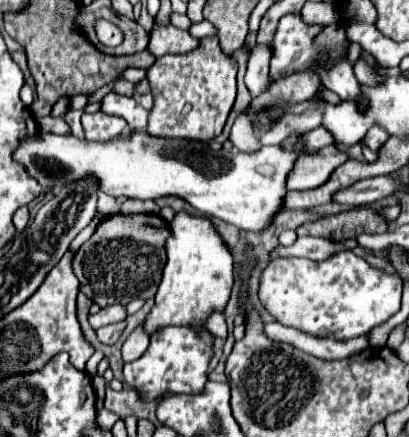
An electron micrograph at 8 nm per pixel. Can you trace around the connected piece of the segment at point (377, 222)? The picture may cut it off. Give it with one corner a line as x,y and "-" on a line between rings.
361,207
337,215
323,217
313,223
303,223
297,233
299,237
303,235
313,235
313,237
331,237
333,241
345,241
353,239
359,233
385,233
387,231
387,221
377,215
377,211

